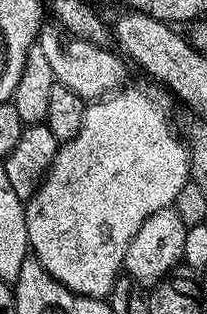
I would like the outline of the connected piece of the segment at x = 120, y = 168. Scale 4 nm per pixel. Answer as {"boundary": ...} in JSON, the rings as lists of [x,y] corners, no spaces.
{"boundary":[[[129,85],[119,87],[113,93],[91,100],[87,104],[84,111],[84,123],[80,123],[80,131],[72,140],[59,144],[58,154],[52,159],[52,167],[46,172],[46,178],[38,185],[38,189],[30,196],[30,200],[25,202],[26,230],[30,240],[29,252],[33,260],[42,264],[44,271],[48,271],[48,275],[52,275],[52,279],[56,279],[64,287],[89,297],[109,298],[110,292],[114,289],[114,280],[123,272],[126,252],[136,231],[140,231],[143,223],[156,211],[171,208],[176,195],[180,195],[180,187],[184,187],[191,180],[190,150],[187,149],[187,142],[183,138],[181,141],[176,134],[170,133],[170,105],[160,93],[162,91],[159,88],[149,89],[146,85]]]}

